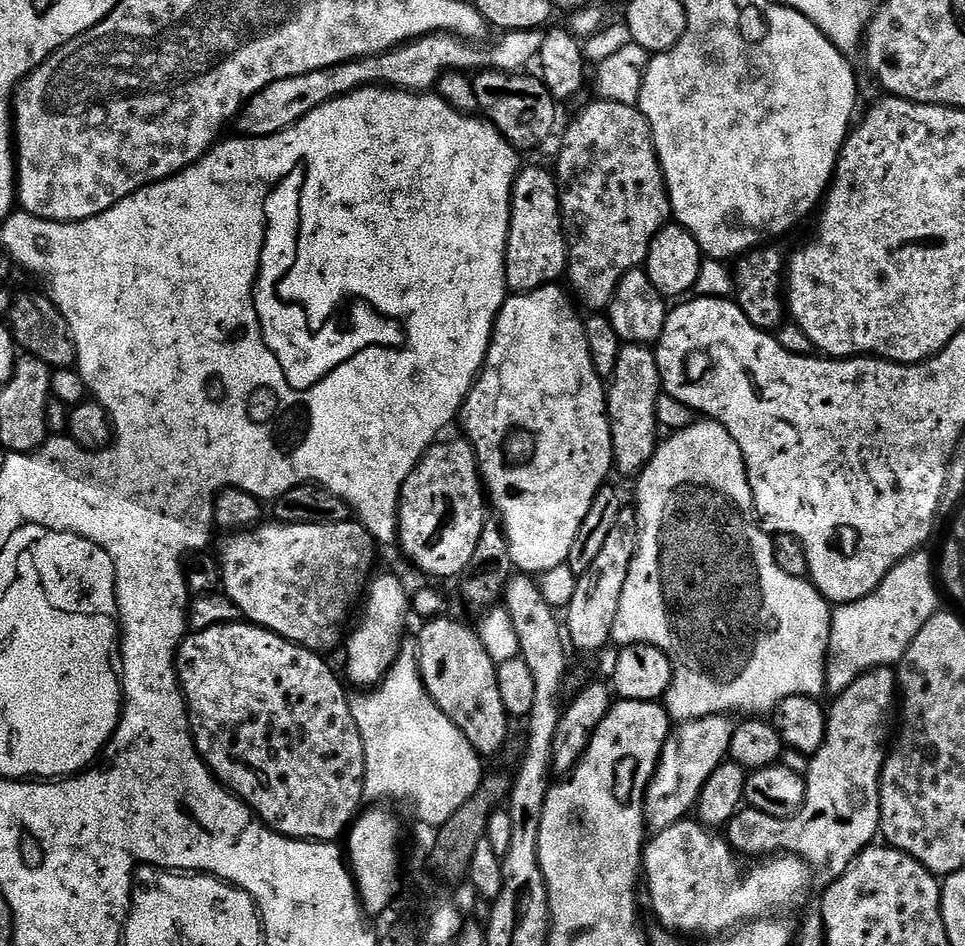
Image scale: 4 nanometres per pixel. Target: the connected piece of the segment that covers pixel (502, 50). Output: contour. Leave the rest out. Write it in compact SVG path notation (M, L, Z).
M437 32L431 36L423 36L421 40L409 40L408 43L382 52L379 56L363 56L360 60L347 60L322 70L314 70L310 74L298 74L294 78L282 78L270 86L266 86L254 98L244 104L239 116L234 121L234 128L240 136L269 136L278 134L290 126L294 126L310 110L318 110L331 100L356 92L360 88L387 86L401 92L427 93L435 89L439 80L447 72L471 73L481 66L498 72L523 73L528 63L535 61L540 54L540 47L545 33L510 32L501 35L500 41L489 52L480 52L481 45L476 42L461 40L460 37L447 32Z

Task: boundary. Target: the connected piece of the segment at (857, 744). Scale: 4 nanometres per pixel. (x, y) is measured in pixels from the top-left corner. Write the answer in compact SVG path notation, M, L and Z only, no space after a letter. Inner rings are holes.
M891 667L871 668L870 671L864 672L850 686L846 686L844 692L839 693L835 697L836 700L827 709L828 713L828 729L826 730L826 738L822 742L822 746L817 750L816 755L811 757L808 762L808 770L806 773L806 798L804 805L800 807L799 812L791 819L783 820L782 818L774 818L770 814L762 814L762 810L757 808L745 807L743 810L736 813L736 817L726 825L726 839L741 857L756 856L752 858L767 858L777 854L791 854L801 856L807 862L808 867L812 869L815 879L821 880L821 885L827 886L832 884L838 878L842 878L842 874L846 874L848 867L852 865L852 861L873 843L872 839L877 839L880 831L880 775L884 769L884 757L890 748L890 736L888 740L888 715L892 712L892 703L895 705L898 700L898 681L896 673Z

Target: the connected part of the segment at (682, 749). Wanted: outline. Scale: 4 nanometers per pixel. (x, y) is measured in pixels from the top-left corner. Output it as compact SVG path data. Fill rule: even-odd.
M731 715L707 716L697 720L685 720L677 723L668 733L668 741L660 751L660 761L656 773L648 784L648 793L644 796L644 823L649 833L655 834L674 826L680 820L689 819L695 809L698 798L702 794L702 786L706 786L706 778L718 770L720 764L729 759L730 738L734 738L737 721Z

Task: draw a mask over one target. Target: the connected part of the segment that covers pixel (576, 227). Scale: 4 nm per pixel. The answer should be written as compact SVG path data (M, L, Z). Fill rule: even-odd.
M601 98L594 100L569 122L554 175L562 189L560 215L568 245L566 280L572 283L574 296L576 291L575 299L581 305L584 303L589 313L600 314L610 306L614 290L624 275L647 261L652 239L669 223L672 204L668 200L668 187L656 156L652 131L639 107Z

